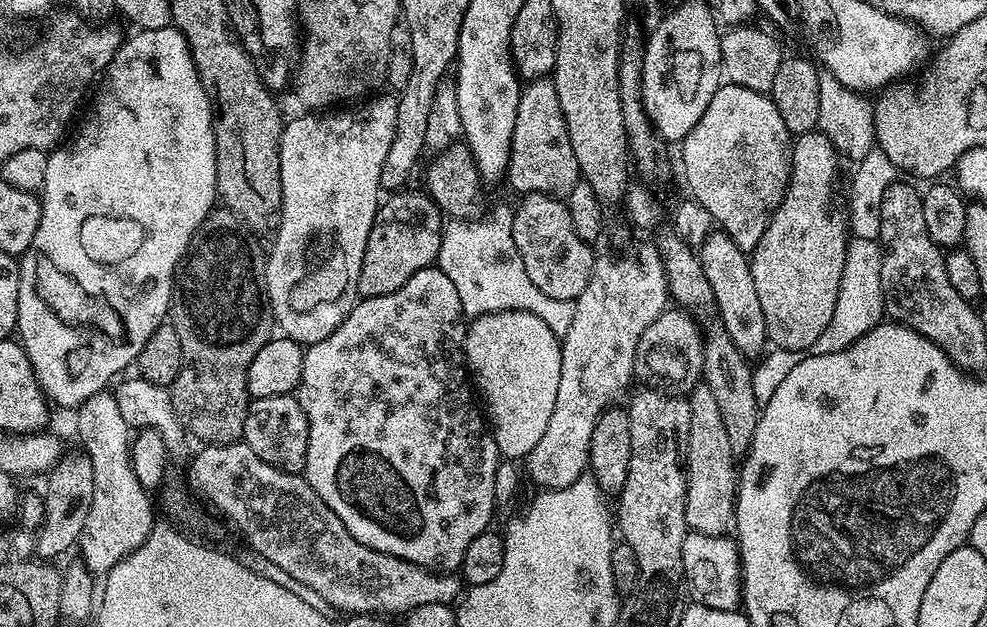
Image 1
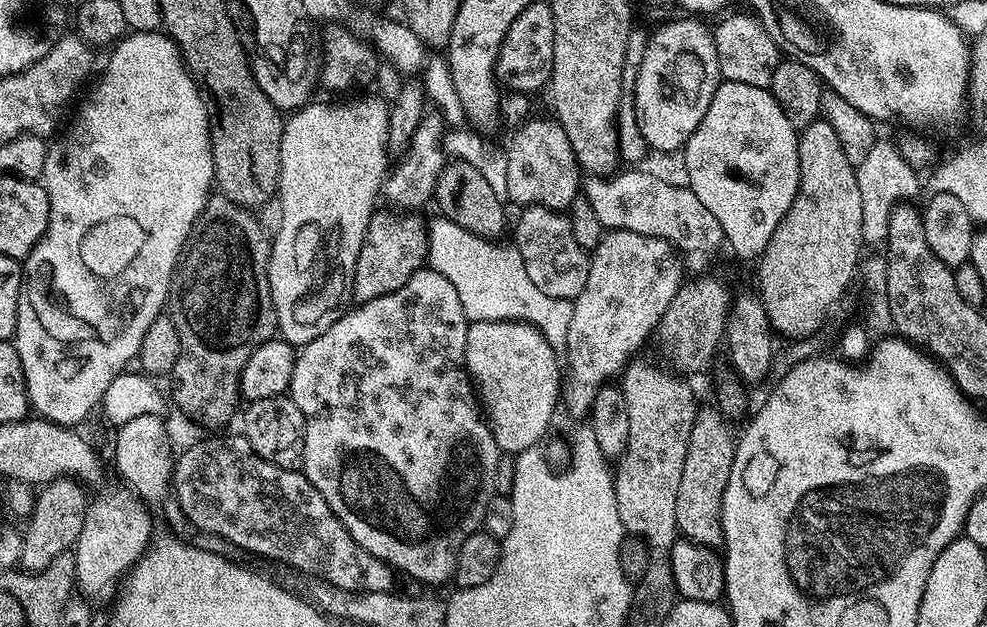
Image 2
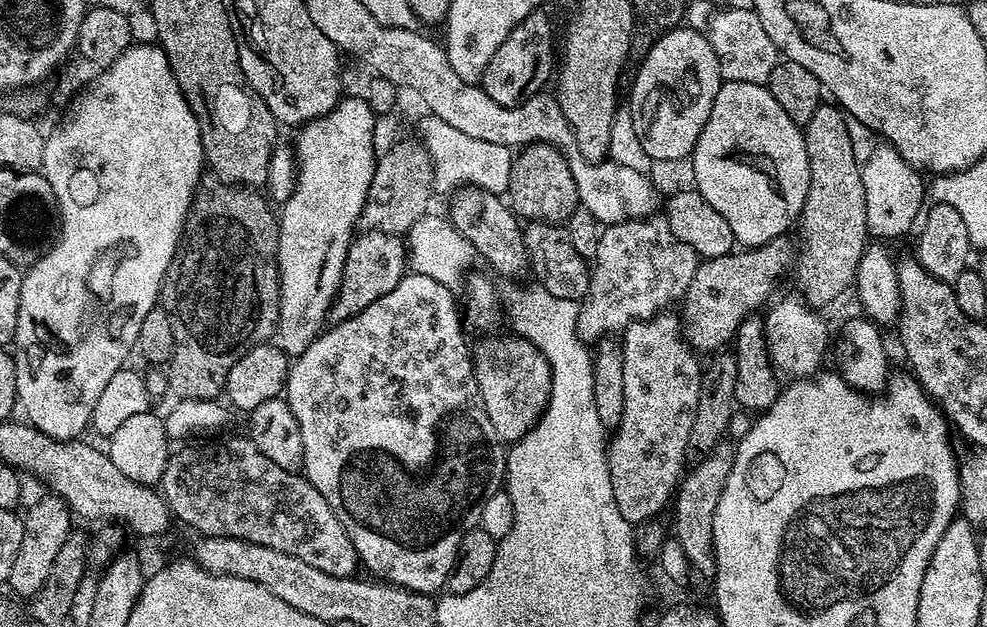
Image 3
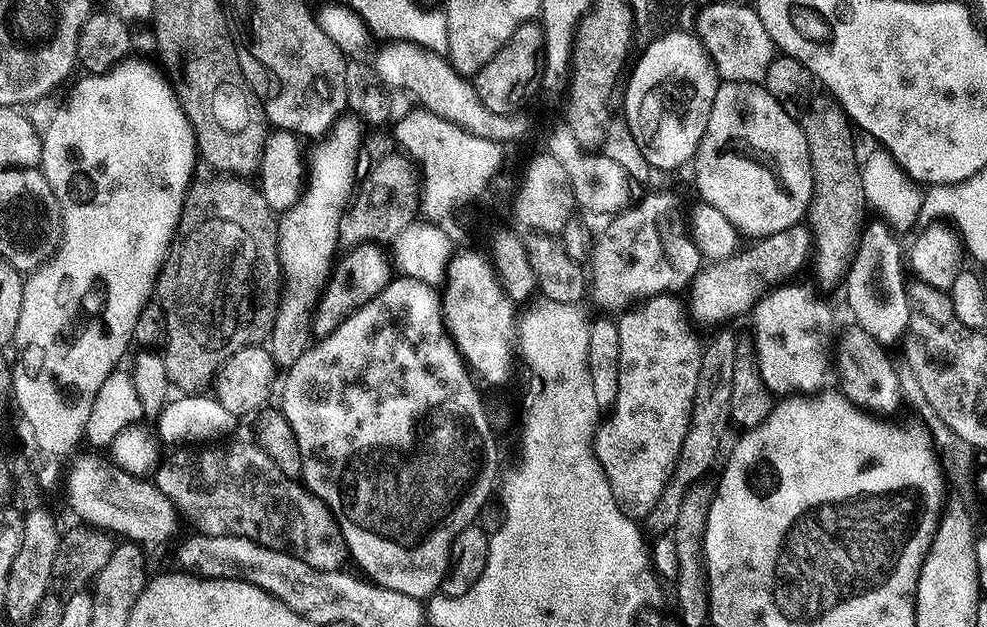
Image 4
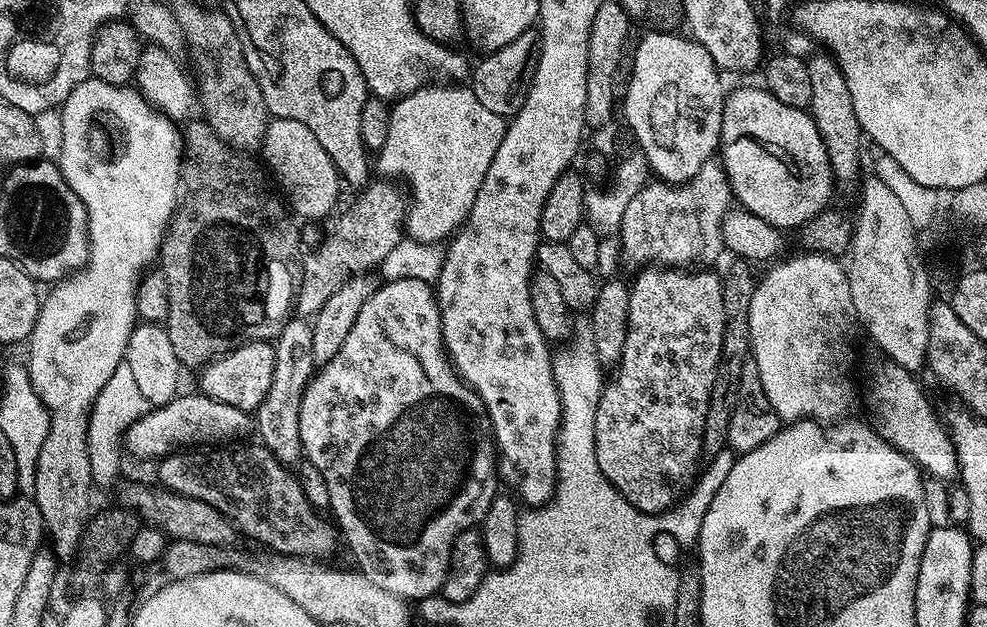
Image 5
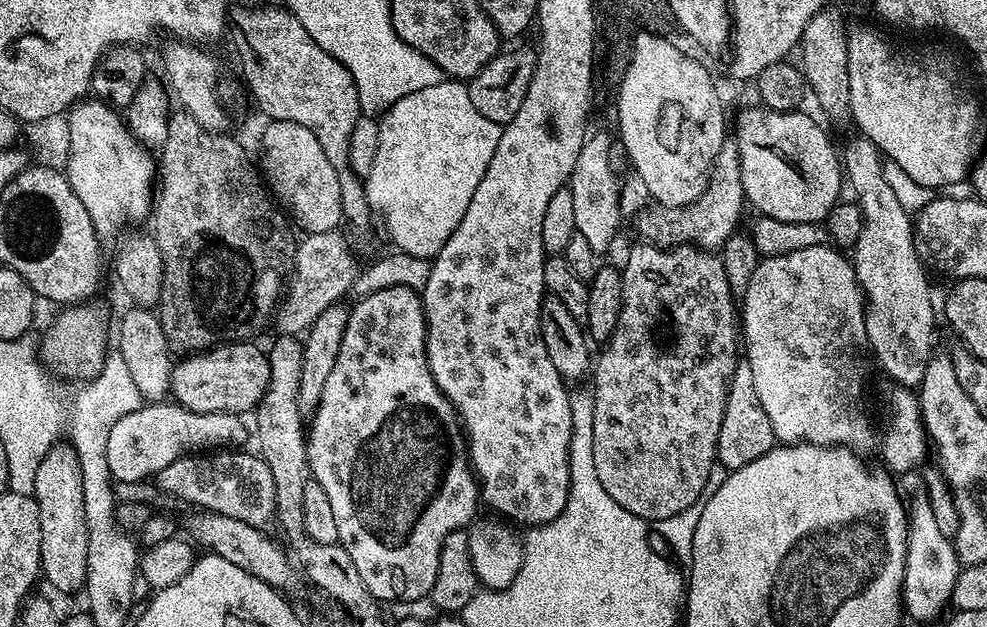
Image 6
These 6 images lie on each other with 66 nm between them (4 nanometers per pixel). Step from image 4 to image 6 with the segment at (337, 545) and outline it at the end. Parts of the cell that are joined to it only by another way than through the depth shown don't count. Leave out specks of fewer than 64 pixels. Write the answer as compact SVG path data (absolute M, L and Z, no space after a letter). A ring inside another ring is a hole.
M216 450L211 454L180 456L159 473L160 488L180 500L197 504L197 509L226 514L226 518L238 518L246 526L267 529L276 514L270 466L258 454L251 456L246 451Z

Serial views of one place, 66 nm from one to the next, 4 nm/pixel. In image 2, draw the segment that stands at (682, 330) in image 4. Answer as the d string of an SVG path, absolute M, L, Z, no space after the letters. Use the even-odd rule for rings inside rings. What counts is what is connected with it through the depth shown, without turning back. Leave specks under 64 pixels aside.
M633 359L622 373L626 410L630 414L630 438L626 442L623 456L619 457L617 464L620 465L617 468L615 465L614 468L618 518L622 518L625 533L640 536L653 553L668 554L672 544L678 539L676 526L678 486L682 483L682 466L694 426L698 401L696 401L695 394L692 393L691 386L684 381L687 379L683 375L667 367L659 368L658 365L651 364L648 360L640 359Z

